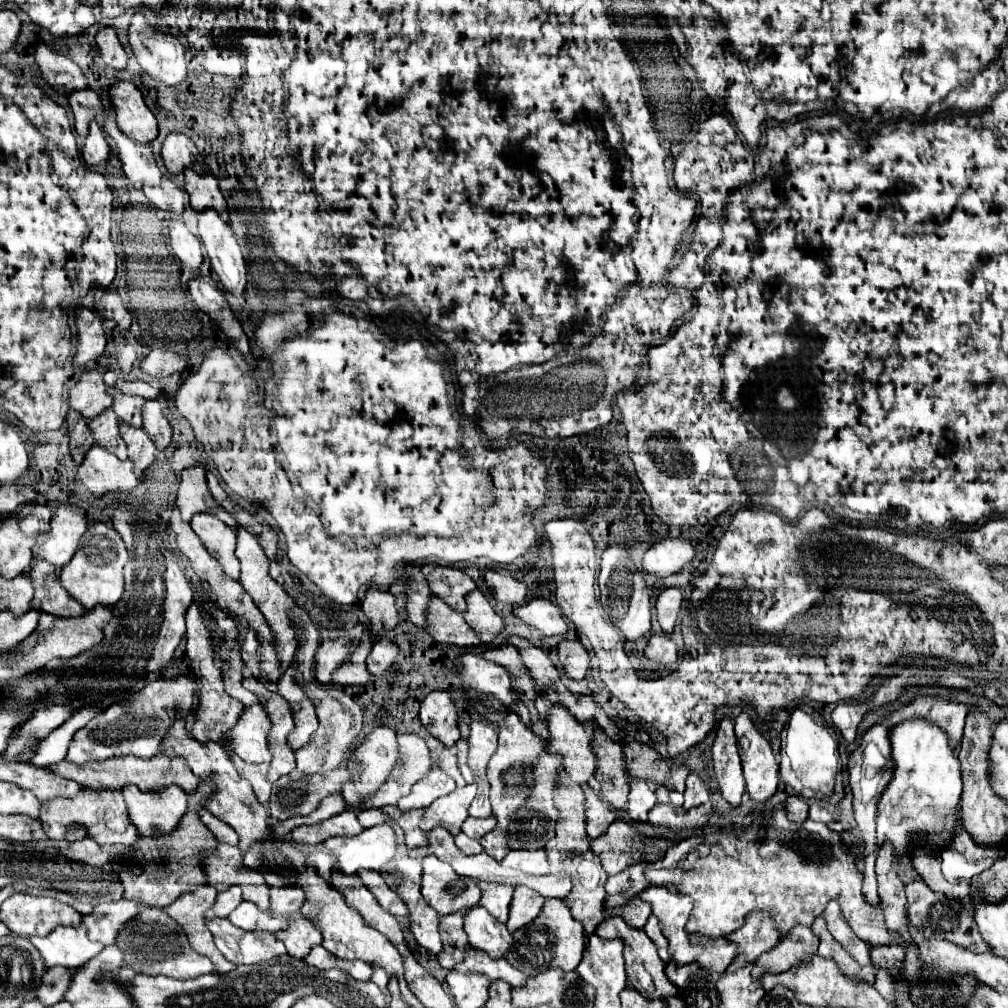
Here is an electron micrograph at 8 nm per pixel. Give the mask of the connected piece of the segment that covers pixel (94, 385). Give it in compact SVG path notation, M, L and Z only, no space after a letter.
M84 372L82 378L76 382L76 386L70 390L70 408L82 414L82 418L90 420L102 410L112 406L112 396L108 394L108 388L102 380L100 372Z

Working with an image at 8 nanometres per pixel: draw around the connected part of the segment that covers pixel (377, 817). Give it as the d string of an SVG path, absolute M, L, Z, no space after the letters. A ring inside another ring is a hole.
M366 808L362 812L358 812L358 822L362 824L362 828L370 828L374 824L382 824L382 822L390 822L390 818L376 808Z

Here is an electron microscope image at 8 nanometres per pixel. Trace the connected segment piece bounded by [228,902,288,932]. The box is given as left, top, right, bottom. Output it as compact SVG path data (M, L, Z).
M242 902L242 906L238 906L234 910L234 914L230 914L228 918L234 926L242 928L242 930L268 930L268 932L278 932L284 930L288 926L286 918L274 918L266 912L260 912L256 904L252 902Z

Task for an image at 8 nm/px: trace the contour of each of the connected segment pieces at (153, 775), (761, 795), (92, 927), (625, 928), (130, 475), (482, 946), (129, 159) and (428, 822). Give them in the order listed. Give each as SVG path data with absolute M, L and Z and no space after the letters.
M134 754L128 756L120 756L120 758L110 758L110 760L102 760L102 762L84 762L84 764L74 764L68 760L62 760L58 764L48 766L50 772L64 776L68 780L76 780L76 782L90 782L94 780L100 786L108 786L108 788L120 788L126 784L134 784L138 788L160 788L160 786L168 786L168 784L178 784L182 786L188 794L192 794L198 788L198 778L194 776L194 772L188 768L188 764L182 758L166 758L166 756L152 756L152 758L138 758Z
M746 712L736 718L736 738L748 794L756 802L766 802L778 790L776 756Z
M104 902L94 908L92 914L82 916L82 922L88 928L88 936L102 942L104 946L114 944L118 930L138 912L136 902Z
M608 916L596 930L596 934L600 938L620 938L624 942L624 954L626 954L626 974L628 974L628 984L634 986L634 990L638 990L642 996L646 998L658 998L664 1000L668 996L674 994L674 984L668 980L668 976L664 974L666 962L660 960L660 956L656 954L656 946L654 942L644 934L644 930L636 930L630 928L620 916Z
M92 446L86 454L82 466L78 466L82 484L96 496L108 492L130 492L136 486L136 476L130 460L118 460L102 446Z
M474 906L466 912L464 930L472 948L494 954L494 958L502 958L512 946L512 934L506 924L498 922L492 914L482 910L482 906Z
M110 106L108 108L108 120L104 124L106 134L118 144L118 158L122 160L122 168L126 178L136 190L142 190L144 184L158 186L162 182L162 172L156 166L156 160L152 156L150 144L138 144L130 138L126 138L118 126L116 126L116 112Z
M468 784L464 788L456 788L454 794L442 796L434 800L422 816L420 830L430 832L436 826L444 826L450 834L458 834L464 820L468 818L468 808L476 796L476 784Z

